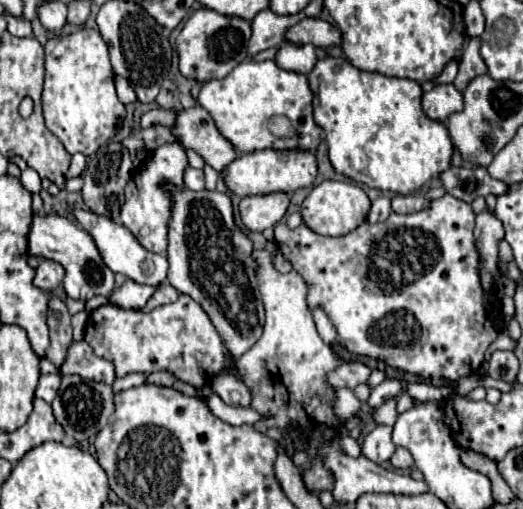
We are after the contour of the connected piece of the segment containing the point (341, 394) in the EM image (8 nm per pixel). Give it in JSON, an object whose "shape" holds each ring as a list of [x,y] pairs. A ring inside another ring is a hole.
{"shape":[[[340,388],[340,390],[336,390],[336,406],[334,406],[336,416],[348,418],[356,410],[360,410],[360,406],[362,406],[362,402],[356,398],[356,394],[354,394],[352,388]]]}

